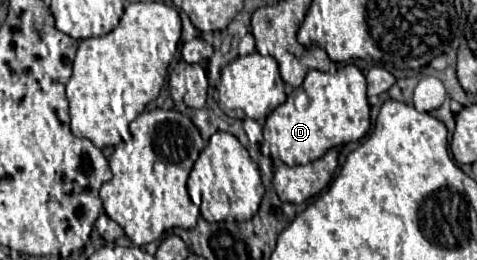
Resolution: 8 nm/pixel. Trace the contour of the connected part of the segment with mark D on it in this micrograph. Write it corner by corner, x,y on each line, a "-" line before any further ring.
346,65
336,73
310,71
297,88
297,109
294,95
284,105
274,109
264,123
262,155
286,165
310,163
328,149
350,141
360,141
370,129
370,107
366,101
366,79
354,65

